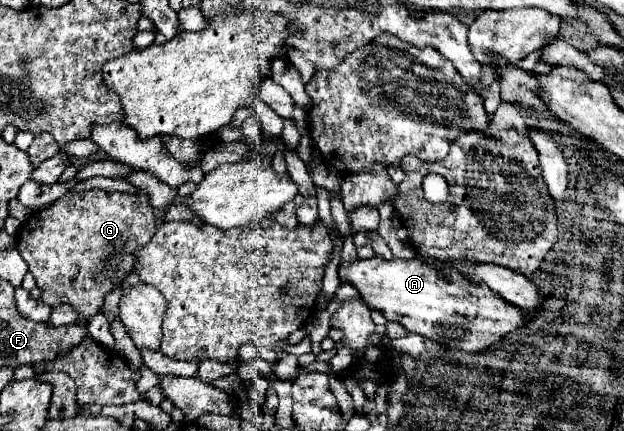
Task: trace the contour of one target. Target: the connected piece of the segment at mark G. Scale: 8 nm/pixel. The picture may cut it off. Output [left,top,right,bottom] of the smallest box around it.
[18,188,154,318]

